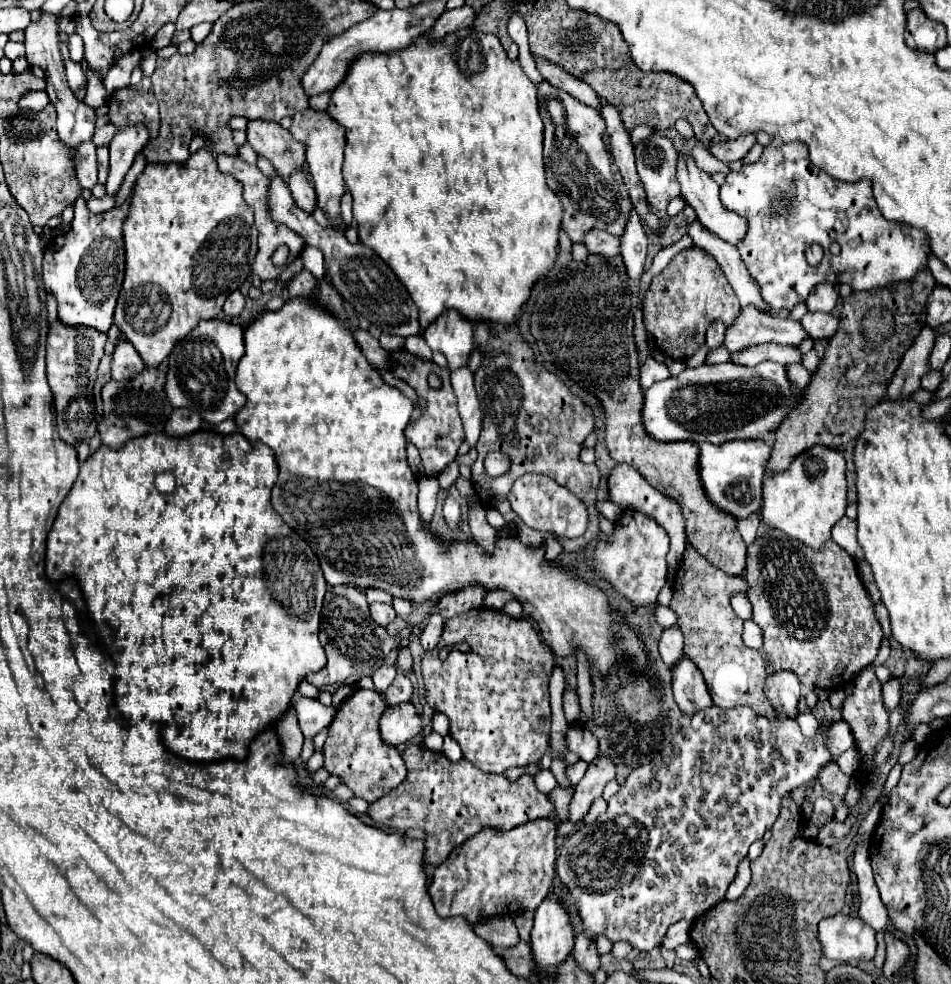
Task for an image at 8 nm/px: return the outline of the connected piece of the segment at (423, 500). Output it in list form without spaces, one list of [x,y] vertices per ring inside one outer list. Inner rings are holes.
[[[422,476],[422,480],[418,480],[420,492],[418,492],[418,510],[420,510],[420,518],[424,522],[424,526],[430,526],[430,520],[434,516],[434,508],[436,508],[436,500],[438,500],[438,480],[436,478],[426,478]]]

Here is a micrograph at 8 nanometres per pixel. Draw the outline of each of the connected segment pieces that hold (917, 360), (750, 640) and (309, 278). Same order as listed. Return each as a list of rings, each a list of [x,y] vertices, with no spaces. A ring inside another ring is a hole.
[[[924,326],[914,346],[904,354],[894,378],[890,380],[886,388],[886,396],[884,396],[886,400],[910,396],[914,390],[920,388],[922,374],[930,372],[928,356],[930,356],[932,346],[934,346],[934,330],[930,326]]]
[[[744,622],[744,634],[742,634],[742,640],[748,648],[756,648],[760,650],[762,648],[762,628],[754,622]]]
[[[308,270],[298,272],[298,274],[288,282],[290,298],[294,298],[294,296],[306,296],[306,294],[310,294],[314,288],[316,288],[316,280],[314,280],[314,276],[312,276]]]

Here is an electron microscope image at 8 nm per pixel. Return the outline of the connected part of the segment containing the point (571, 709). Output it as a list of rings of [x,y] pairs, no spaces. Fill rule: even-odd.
[[[564,692],[564,714],[566,714],[566,720],[570,724],[578,722],[580,718],[580,704],[578,704],[578,696],[574,692]]]

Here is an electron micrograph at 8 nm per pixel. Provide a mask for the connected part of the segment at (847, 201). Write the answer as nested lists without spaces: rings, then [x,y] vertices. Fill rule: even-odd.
[[[774,138],[772,144],[764,148],[764,154],[756,164],[746,164],[738,172],[730,172],[726,176],[726,182],[720,186],[720,198],[726,210],[736,212],[750,222],[746,240],[738,244],[738,250],[750,274],[758,280],[762,296],[766,296],[766,302],[770,302],[774,312],[782,308],[792,310],[796,304],[806,302],[810,292],[824,282],[834,286],[848,284],[854,292],[860,292],[890,286],[892,282],[914,280],[918,272],[928,268],[928,256],[932,252],[928,236],[922,230],[886,220],[874,202],[870,180],[842,182],[818,170],[810,162],[804,142],[786,144],[780,138]],[[832,240],[842,248],[836,256],[828,250]],[[806,242],[818,242],[824,248],[824,258],[818,266],[810,266],[806,262]]]

